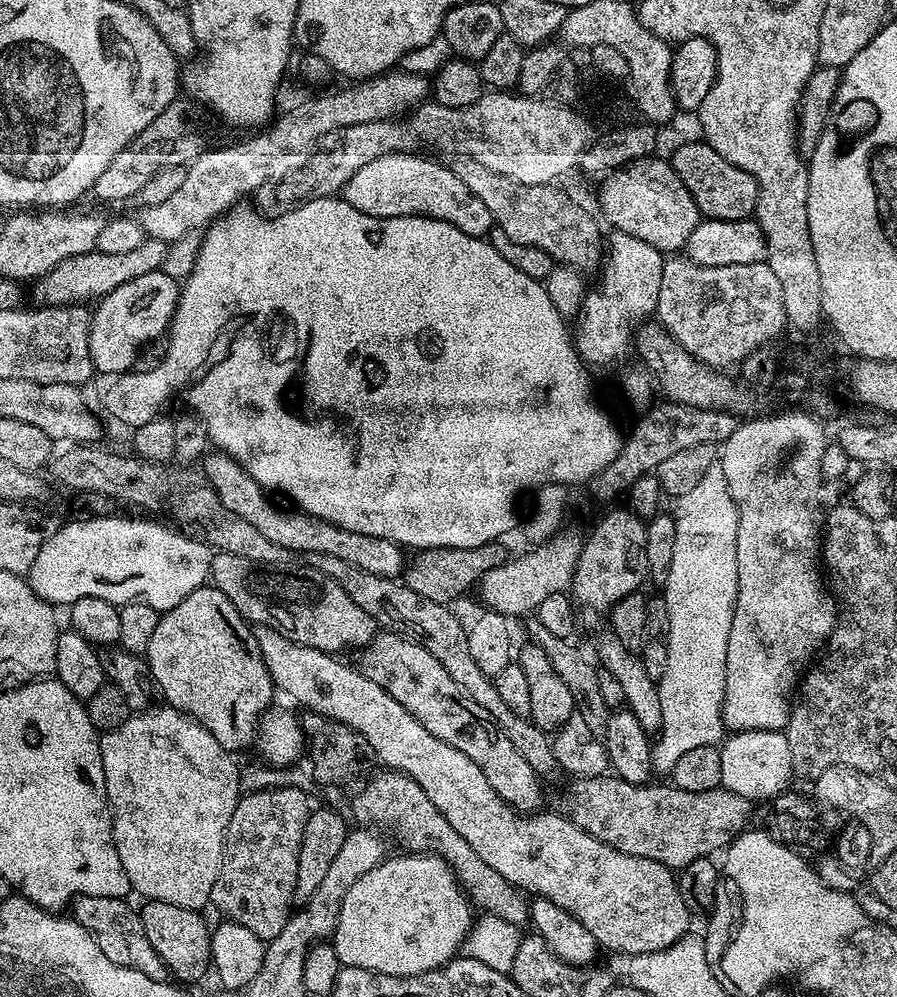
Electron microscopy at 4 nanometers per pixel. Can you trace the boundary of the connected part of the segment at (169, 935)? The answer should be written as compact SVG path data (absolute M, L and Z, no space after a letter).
M149 900L139 909L140 921L144 927L146 938L150 938L150 946L162 958L165 969L180 980L200 980L209 975L212 963L212 934L210 924L200 917L201 913L194 908L174 906L170 902Z

